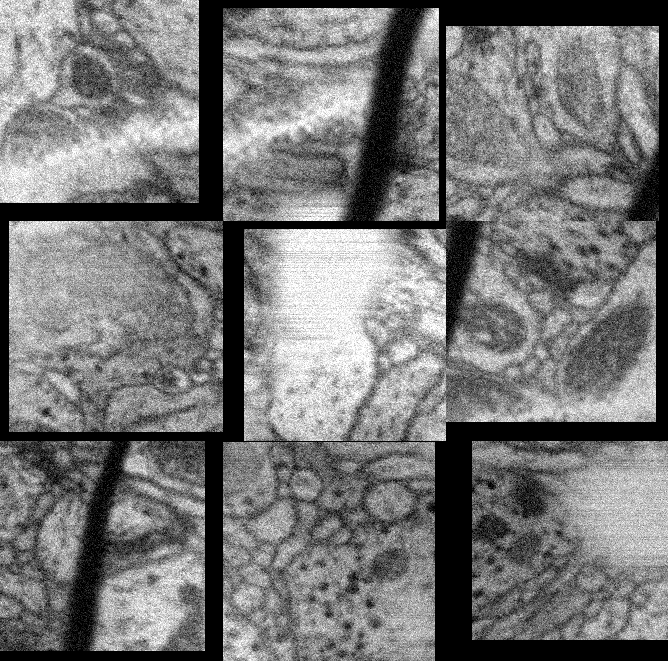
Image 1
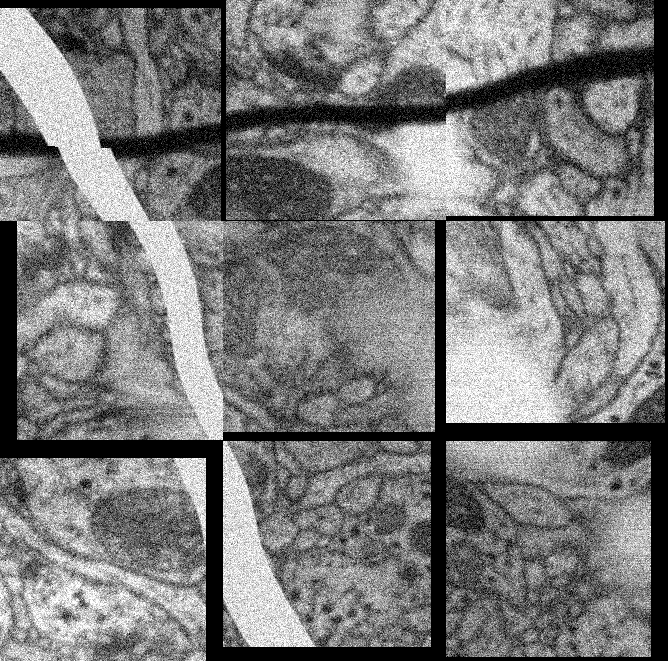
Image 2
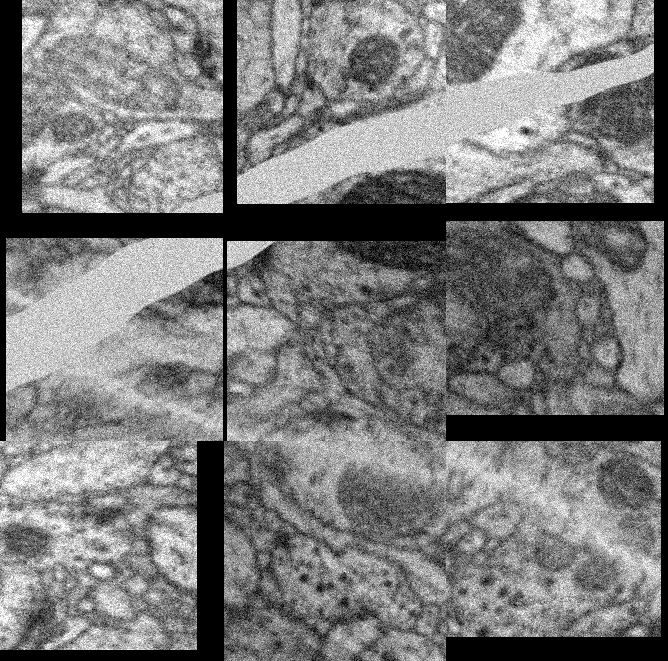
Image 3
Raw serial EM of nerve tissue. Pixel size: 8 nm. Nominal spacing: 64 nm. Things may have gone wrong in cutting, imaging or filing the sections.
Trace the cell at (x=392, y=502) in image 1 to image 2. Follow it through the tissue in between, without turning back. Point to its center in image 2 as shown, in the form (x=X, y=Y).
(x=358, y=498)

